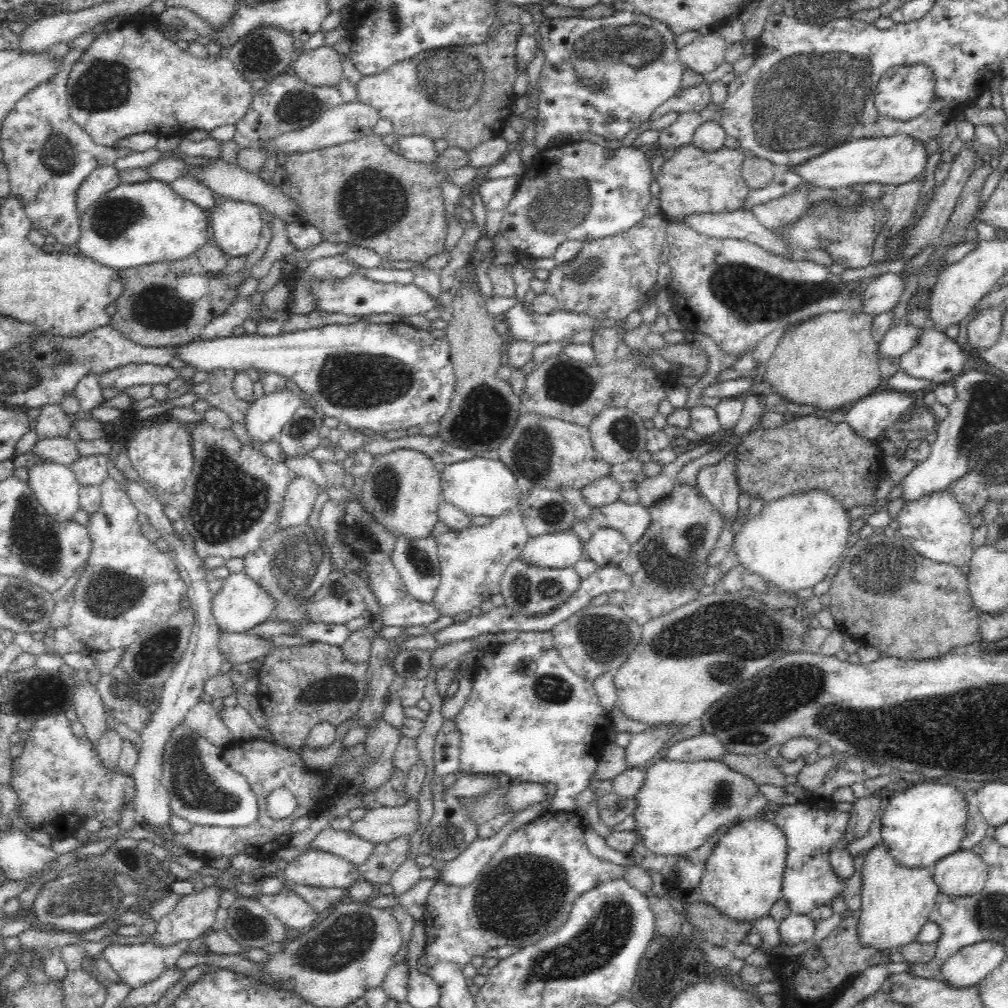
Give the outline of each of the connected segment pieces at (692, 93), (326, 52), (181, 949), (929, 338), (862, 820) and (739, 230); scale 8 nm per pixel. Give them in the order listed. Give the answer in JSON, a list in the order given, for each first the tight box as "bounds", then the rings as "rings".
[{"bounds":[648,81,712,122],"rings":[[[702,81],[692,88],[679,91],[678,94],[669,98],[666,102],[663,102],[658,108],[654,109],[648,121],[653,122],[661,116],[664,116],[664,114],[672,112],[672,110],[676,110],[679,113],[700,112],[710,103],[712,103],[710,83]]]},{"bounds":[290,46,342,86],"rings":[[[332,46],[302,49],[290,64],[290,71],[312,86],[336,86],[342,77],[342,54]]]},{"bounds":[101,941,188,989],"rings":[[[188,941],[171,947],[158,947],[152,943],[111,943],[104,947],[101,955],[120,976],[121,983],[134,989],[160,979],[163,972],[174,967],[178,958],[188,952],[188,947]]]},{"bounds":[899,325,965,385],"rings":[[[929,325],[921,330],[916,346],[899,359],[900,370],[933,385],[954,380],[962,373],[965,363],[959,357],[955,342]]]},{"bounds":[844,793,881,842],"rings":[[[870,793],[857,799],[849,812],[849,821],[844,833],[844,839],[849,842],[853,842],[855,839],[862,840],[870,830],[872,820],[880,814],[881,804],[880,798]]]},{"bounds":[669,211,788,257],"rings":[[[752,211],[698,212],[682,218],[669,218],[669,223],[682,223],[702,235],[716,238],[735,238],[754,243],[774,254],[788,257],[788,251],[778,237],[759,223]]]}]

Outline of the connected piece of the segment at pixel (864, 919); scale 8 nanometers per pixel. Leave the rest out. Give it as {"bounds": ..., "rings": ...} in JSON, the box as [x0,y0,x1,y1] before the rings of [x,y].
{"bounds":[858,841,940,951],"rings":[[[881,841],[865,854],[862,879],[861,916],[858,922],[860,942],[864,946],[871,946],[876,950],[883,951],[888,948],[890,951],[894,951],[898,946],[916,941],[916,934],[921,931],[926,922],[929,922],[928,918],[934,909],[935,898],[940,894],[938,886],[934,883],[932,870],[926,868],[908,869],[908,867],[900,865],[888,853],[884,841]]]}

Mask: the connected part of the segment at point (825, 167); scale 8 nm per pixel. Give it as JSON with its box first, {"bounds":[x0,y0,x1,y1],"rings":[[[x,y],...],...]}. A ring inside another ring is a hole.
{"bounds":[788,135,927,189],"rings":[[[892,135],[880,138],[859,138],[835,146],[827,152],[812,156],[807,162],[796,167],[788,167],[792,173],[800,175],[802,182],[813,187],[837,189],[866,183],[878,183],[887,186],[898,186],[925,172],[927,164],[926,149],[922,141],[906,135]]]}

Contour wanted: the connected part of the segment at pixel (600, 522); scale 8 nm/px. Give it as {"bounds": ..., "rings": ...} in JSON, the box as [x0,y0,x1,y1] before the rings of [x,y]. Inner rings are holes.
{"bounds":[591,501,650,545],"rings":[[[621,501],[593,509],[591,520],[600,528],[615,528],[620,531],[631,545],[644,534],[650,524],[646,507]]]}

